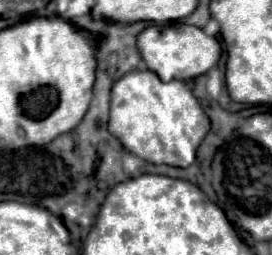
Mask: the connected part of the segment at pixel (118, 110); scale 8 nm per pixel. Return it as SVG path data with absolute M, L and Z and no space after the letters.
M133 70L125 74L121 80L115 82L111 90L111 118L109 118L109 132L119 138L119 142L131 154L153 162L153 164L169 164L187 168L196 160L197 146L201 144L211 128L210 120L203 108L199 106L197 98L193 96L189 86L180 80L161 82L159 76L151 70Z

